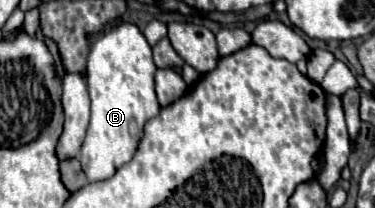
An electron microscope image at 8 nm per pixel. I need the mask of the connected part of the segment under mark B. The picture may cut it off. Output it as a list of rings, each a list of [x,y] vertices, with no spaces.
[[[113,25],[93,41],[85,73],[91,97],[91,123],[79,153],[89,183],[113,177],[121,165],[133,159],[143,137],[145,121],[153,119],[161,109],[155,95],[155,71],[157,67],[151,57],[151,45],[145,41],[137,25]]]

